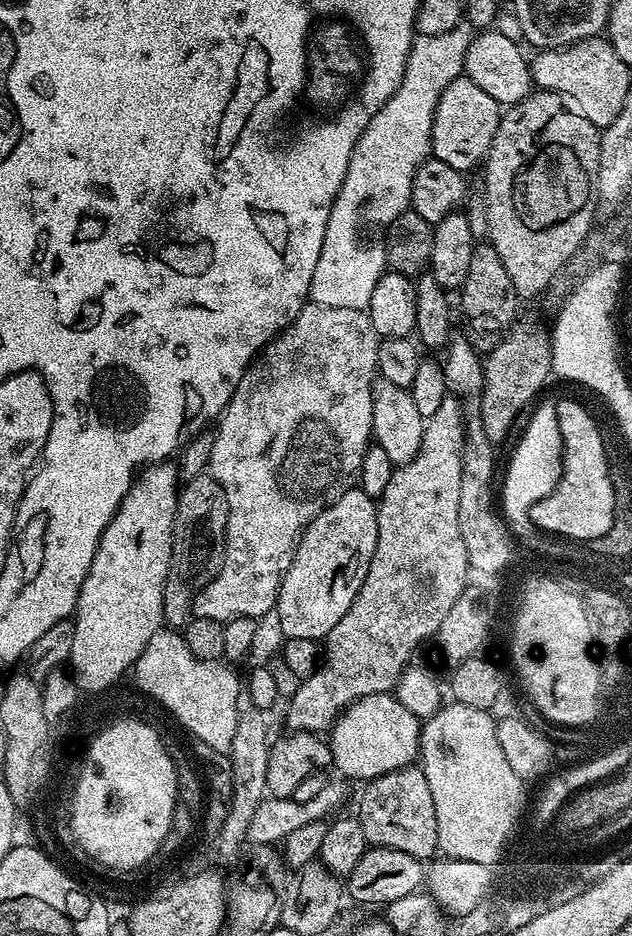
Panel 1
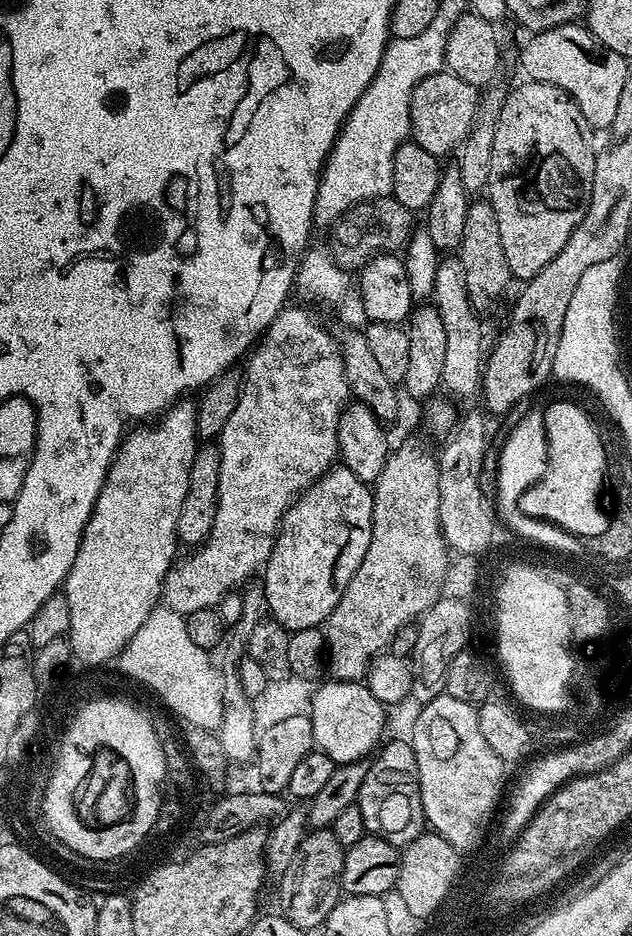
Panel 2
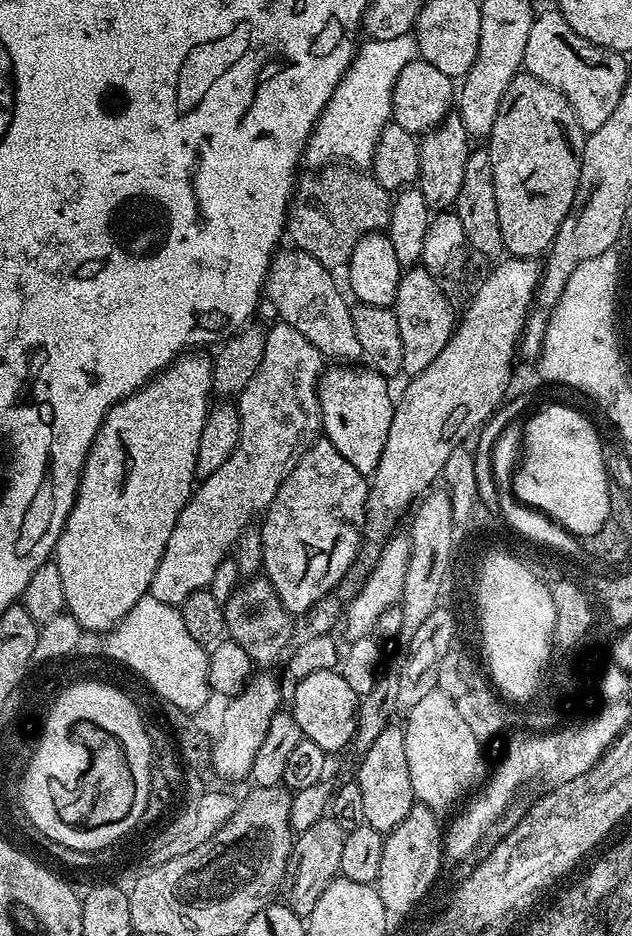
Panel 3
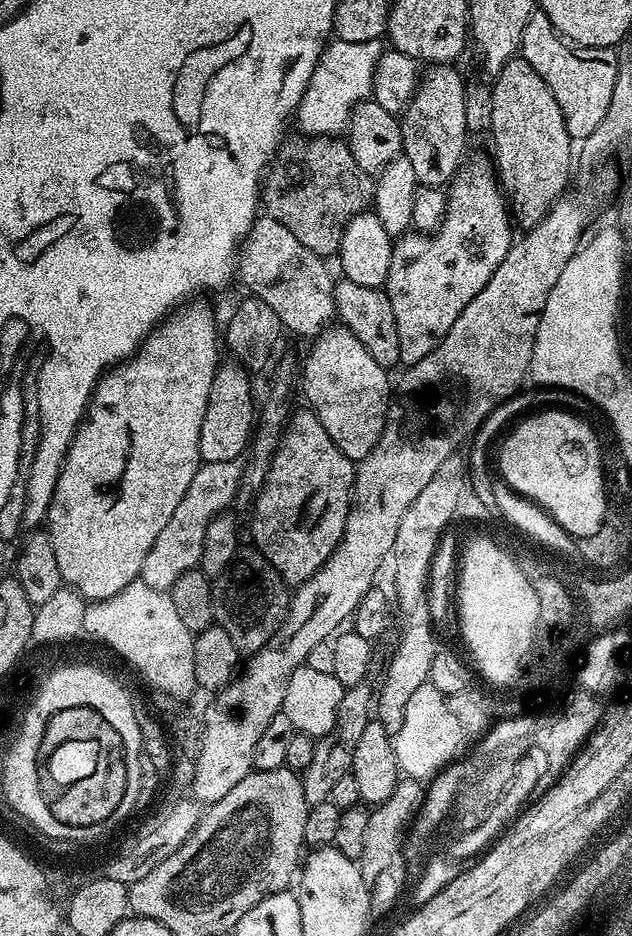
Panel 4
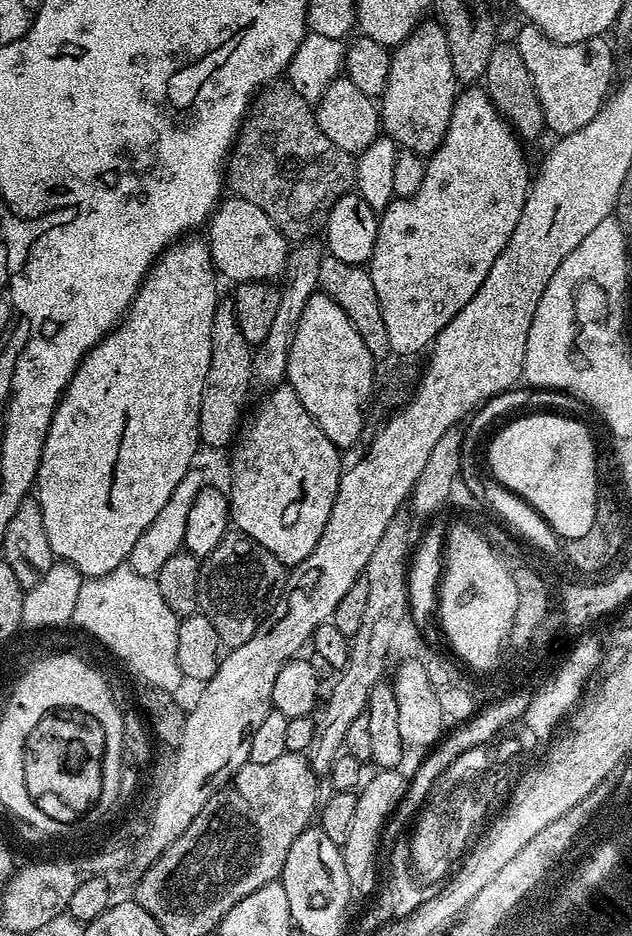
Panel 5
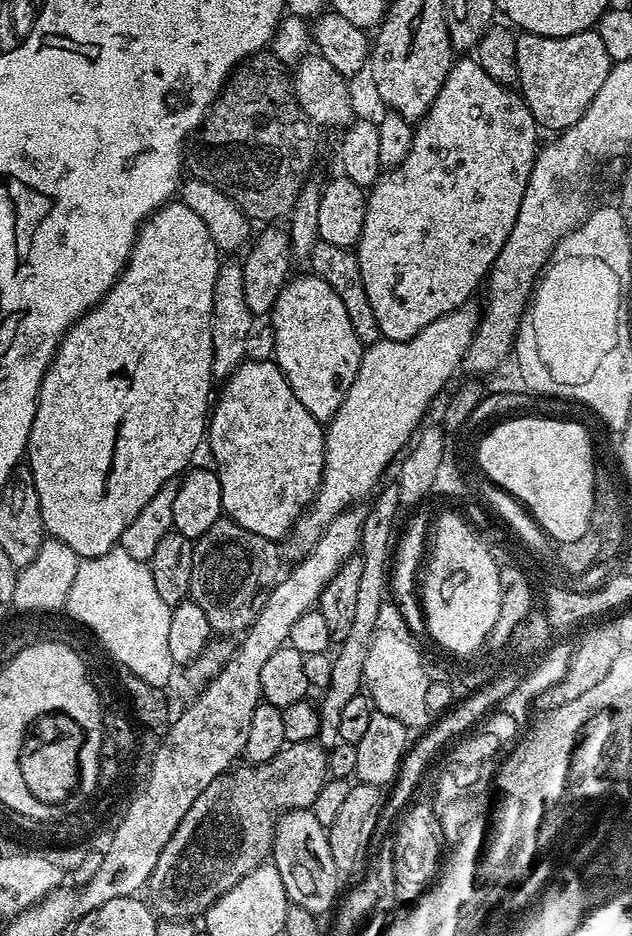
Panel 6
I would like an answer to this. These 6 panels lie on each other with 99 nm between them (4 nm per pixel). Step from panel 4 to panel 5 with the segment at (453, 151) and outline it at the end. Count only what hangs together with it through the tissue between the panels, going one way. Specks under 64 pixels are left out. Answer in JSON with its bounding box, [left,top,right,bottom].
[378,19,458,158]

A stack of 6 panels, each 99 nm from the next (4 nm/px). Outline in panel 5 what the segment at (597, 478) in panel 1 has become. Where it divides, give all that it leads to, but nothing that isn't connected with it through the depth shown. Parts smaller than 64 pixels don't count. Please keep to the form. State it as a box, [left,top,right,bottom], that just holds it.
[486,410,592,540]

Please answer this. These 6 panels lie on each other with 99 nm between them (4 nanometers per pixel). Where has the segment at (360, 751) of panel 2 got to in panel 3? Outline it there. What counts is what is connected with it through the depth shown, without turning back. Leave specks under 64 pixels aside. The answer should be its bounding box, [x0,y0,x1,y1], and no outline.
[290,670,358,754]

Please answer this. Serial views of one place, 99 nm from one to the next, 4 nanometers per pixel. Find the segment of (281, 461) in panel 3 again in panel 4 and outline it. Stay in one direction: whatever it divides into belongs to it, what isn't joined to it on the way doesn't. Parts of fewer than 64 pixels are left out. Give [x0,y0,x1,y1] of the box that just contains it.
[139,460,242,592]

